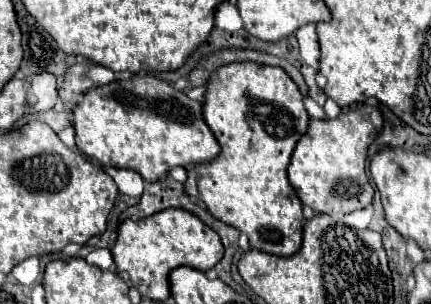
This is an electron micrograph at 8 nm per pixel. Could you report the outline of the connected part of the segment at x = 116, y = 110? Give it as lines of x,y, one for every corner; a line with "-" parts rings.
134,75
130,79
118,79
108,85
90,89
74,107
74,129
76,145
84,155
100,161
104,167
112,165
120,169
132,169
150,183
160,181
174,167
190,167
204,161
208,163
220,153
216,137
204,123
202,101
192,101
184,91
174,89
170,83
154,75

